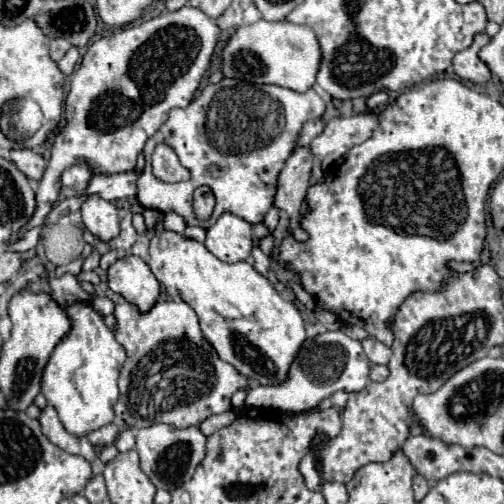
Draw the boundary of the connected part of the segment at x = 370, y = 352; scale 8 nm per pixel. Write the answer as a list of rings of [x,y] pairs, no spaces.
[[[364,338],[362,348],[364,348],[364,352],[372,364],[386,364],[392,356],[392,350],[388,346],[380,344],[376,338]]]

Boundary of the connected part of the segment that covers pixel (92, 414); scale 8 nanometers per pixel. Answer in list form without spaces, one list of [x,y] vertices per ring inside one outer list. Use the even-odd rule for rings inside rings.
[[[76,302],[66,308],[72,320],[72,328],[66,338],[54,348],[44,374],[42,374],[42,394],[46,396],[48,404],[56,408],[60,422],[64,428],[74,436],[86,436],[114,420],[114,404],[118,400],[118,374],[126,360],[126,352],[122,344],[116,342],[114,332],[104,324],[104,318],[92,310],[89,302]]]

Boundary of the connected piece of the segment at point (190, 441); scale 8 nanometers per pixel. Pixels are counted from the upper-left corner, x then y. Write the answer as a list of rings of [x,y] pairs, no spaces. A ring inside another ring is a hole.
[[[154,424],[148,428],[140,428],[136,434],[136,450],[140,454],[140,468],[152,480],[156,488],[172,492],[180,484],[188,482],[194,476],[196,466],[206,456],[206,436],[198,426],[174,428],[168,424]]]

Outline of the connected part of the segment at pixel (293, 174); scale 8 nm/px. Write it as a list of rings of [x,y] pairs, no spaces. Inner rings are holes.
[[[306,146],[294,148],[290,158],[286,160],[280,176],[278,176],[278,192],[274,206],[280,210],[286,210],[292,220],[292,232],[298,240],[306,240],[304,232],[296,228],[296,220],[300,220],[300,208],[306,196],[306,190],[310,186],[310,174],[312,174],[312,162],[314,156],[308,152]]]

